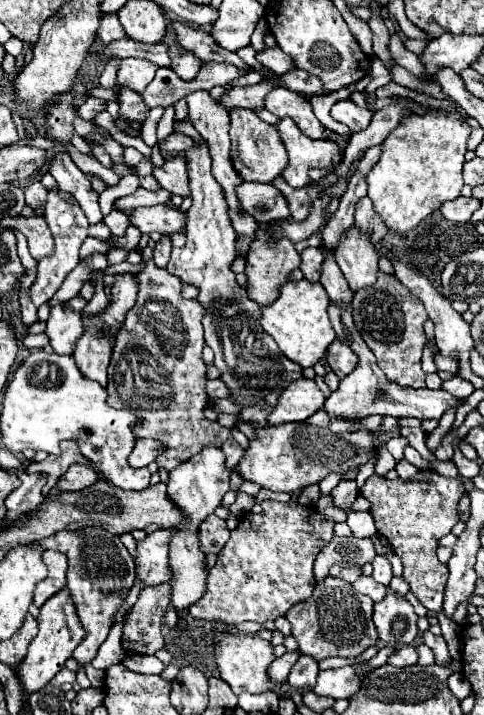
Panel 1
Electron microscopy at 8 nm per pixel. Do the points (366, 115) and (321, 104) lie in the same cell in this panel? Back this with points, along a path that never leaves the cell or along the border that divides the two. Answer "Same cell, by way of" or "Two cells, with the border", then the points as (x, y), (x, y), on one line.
Two cells, with the border (349, 99), (341, 99), (340, 101), (336, 102), (336, 104), (332, 106), (331, 115), (332, 118), (334, 118), (334, 120), (348, 126), (351, 133)

